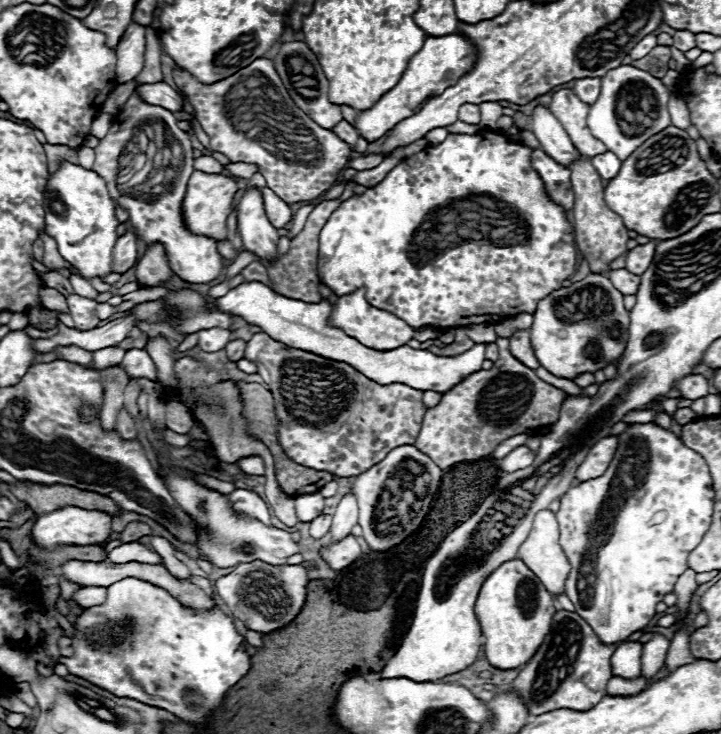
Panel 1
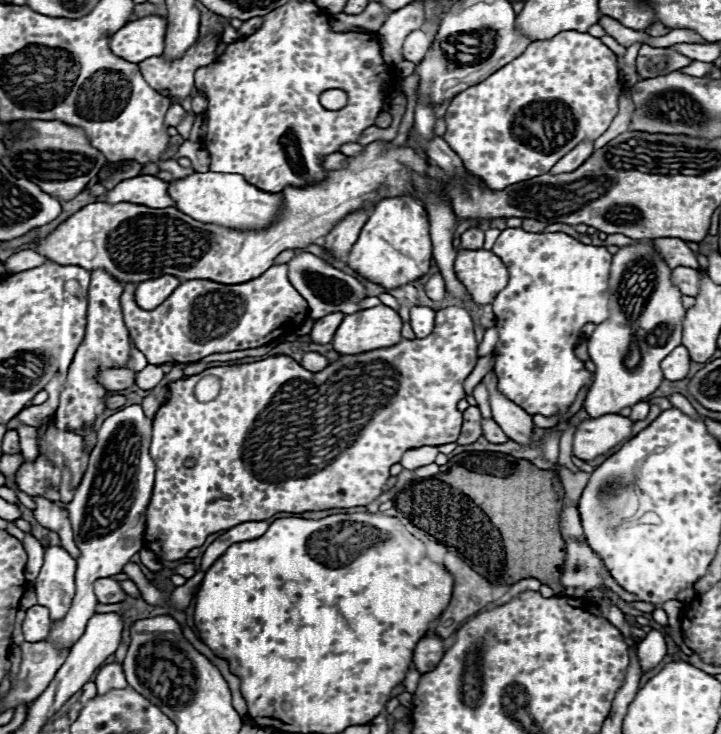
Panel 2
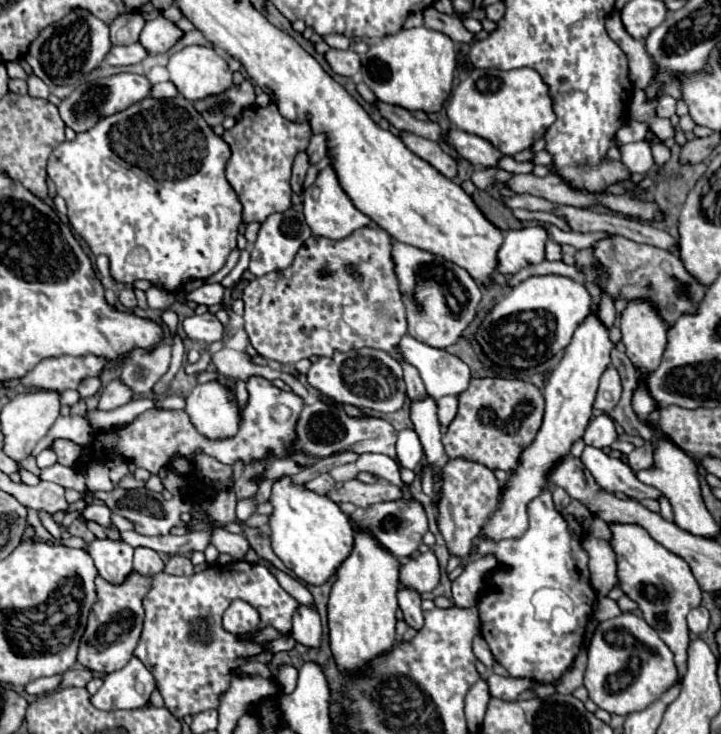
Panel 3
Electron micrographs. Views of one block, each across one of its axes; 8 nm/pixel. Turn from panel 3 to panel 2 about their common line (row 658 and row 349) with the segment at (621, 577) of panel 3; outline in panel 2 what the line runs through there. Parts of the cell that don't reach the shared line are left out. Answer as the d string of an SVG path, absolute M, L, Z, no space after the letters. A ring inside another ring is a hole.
M678 346L676 350L672 350L664 360L662 360L662 372L666 380L680 380L686 378L688 368L690 368L690 356L688 350L684 346Z

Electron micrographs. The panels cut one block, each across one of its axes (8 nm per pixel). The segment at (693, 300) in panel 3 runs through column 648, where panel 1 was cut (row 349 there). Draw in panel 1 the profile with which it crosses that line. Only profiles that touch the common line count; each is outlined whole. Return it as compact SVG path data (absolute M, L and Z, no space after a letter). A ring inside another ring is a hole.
M258 332L246 342L246 360L252 360L258 366L258 374L264 378L266 388L274 396L274 408L278 416L278 442L286 456L306 468L324 470L340 478L356 476L376 462L380 462L390 450L404 444L414 444L420 432L426 406L422 402L422 390L414 390L406 384L388 384L382 386L372 382L356 368L322 358L312 352L290 348L282 342L272 340L268 334Z

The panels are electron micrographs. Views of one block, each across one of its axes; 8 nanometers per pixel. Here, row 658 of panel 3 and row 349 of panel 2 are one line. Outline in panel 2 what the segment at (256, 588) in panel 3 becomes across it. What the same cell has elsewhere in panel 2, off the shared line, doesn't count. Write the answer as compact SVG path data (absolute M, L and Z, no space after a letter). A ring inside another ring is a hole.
M286 264L272 266L262 276L244 282L244 284L218 284L210 280L186 280L182 282L162 306L154 310L142 310L134 302L134 290L136 284L128 282L122 292L122 312L126 328L130 330L130 336L140 352L148 358L148 364L162 366L166 362L196 362L210 354L222 354L222 352L236 352L236 350L248 350L248 348L260 348L274 338L282 334L296 332L302 322L308 318L308 302L294 290L294 286L288 282L288 268Z

